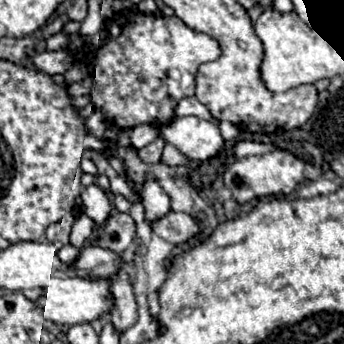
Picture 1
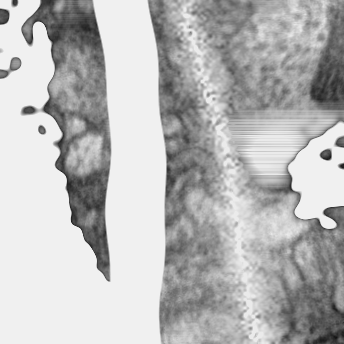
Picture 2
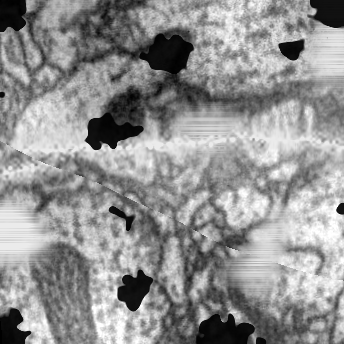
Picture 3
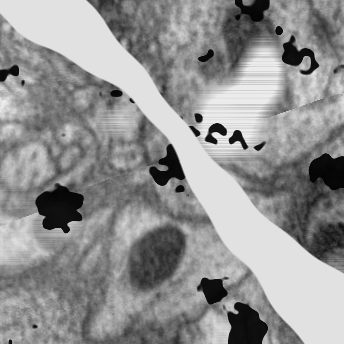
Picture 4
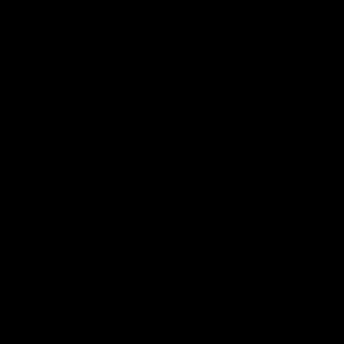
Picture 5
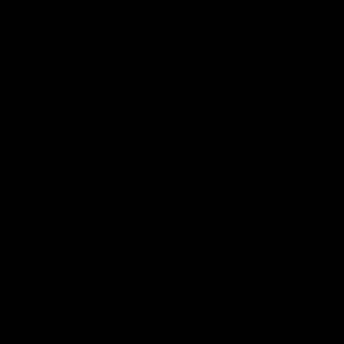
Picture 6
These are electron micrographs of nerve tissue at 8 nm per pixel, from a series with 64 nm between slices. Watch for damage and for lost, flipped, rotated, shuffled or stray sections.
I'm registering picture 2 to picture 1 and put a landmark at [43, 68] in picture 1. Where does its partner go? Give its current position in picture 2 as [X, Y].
[239, 23]

